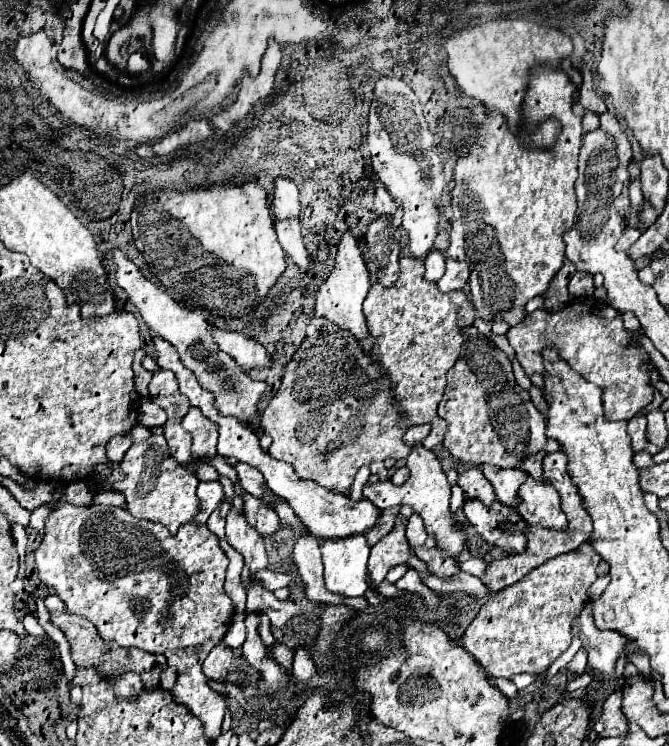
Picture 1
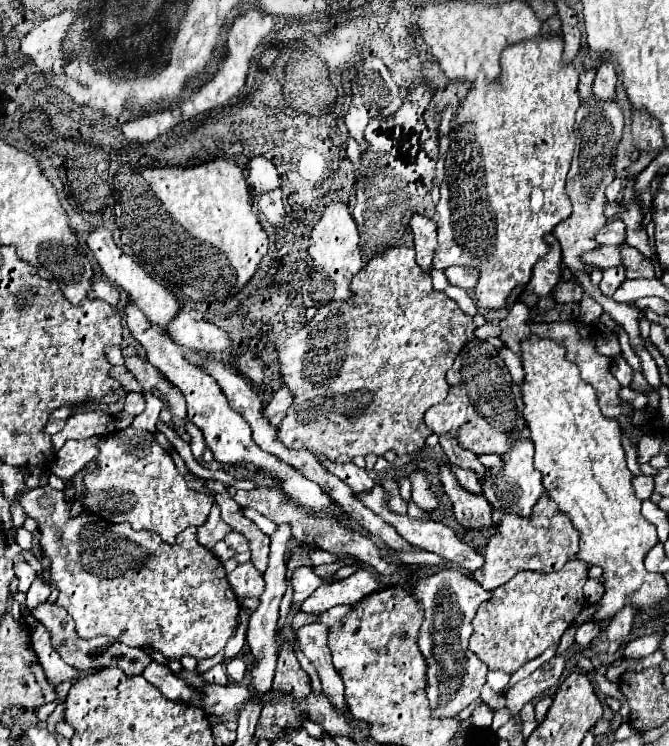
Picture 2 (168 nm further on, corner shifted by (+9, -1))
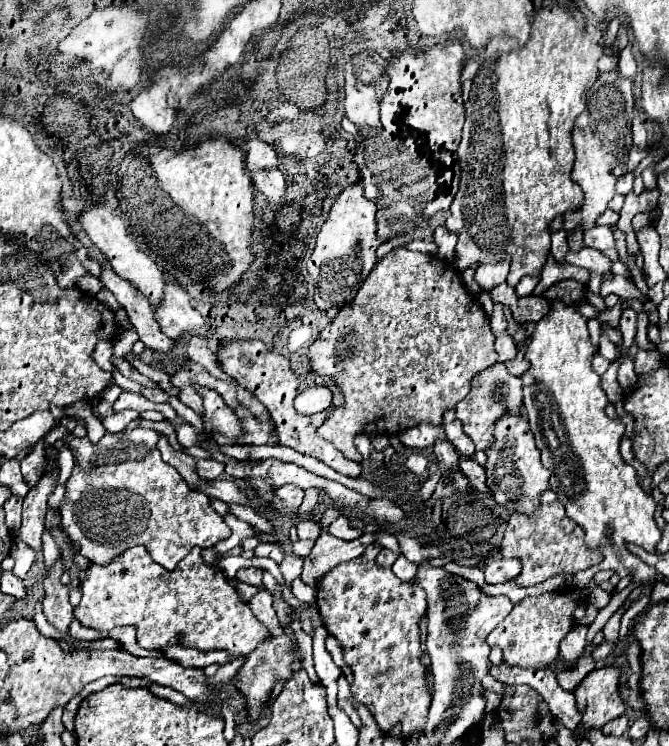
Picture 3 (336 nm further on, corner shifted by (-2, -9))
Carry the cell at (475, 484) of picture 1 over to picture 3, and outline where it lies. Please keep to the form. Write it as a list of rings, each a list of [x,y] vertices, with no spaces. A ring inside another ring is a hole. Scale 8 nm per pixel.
[[[461,459],[461,471],[465,473],[465,477],[469,479],[469,485],[473,489],[477,489],[479,493],[487,493],[487,485],[485,485],[485,469],[475,461],[467,461],[467,459]]]

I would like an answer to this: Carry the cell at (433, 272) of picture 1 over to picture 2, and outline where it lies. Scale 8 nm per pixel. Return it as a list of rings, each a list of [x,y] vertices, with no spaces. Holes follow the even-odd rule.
[[[414,215],[410,221],[410,229],[414,233],[416,261],[424,271],[432,271],[432,255],[436,249],[436,223],[428,217]]]

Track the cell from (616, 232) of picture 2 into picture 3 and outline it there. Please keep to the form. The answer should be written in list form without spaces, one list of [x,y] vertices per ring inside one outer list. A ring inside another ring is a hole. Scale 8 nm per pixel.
[[[595,227],[589,229],[585,233],[585,245],[599,249],[599,251],[607,251],[607,249],[615,249],[615,235],[611,227]]]

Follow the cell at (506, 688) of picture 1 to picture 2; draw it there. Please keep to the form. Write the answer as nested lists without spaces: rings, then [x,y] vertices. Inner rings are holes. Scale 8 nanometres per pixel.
[[[444,567],[428,577],[420,577],[412,595],[424,611],[424,623],[418,633],[418,647],[426,659],[426,697],[432,709],[432,717],[456,717],[462,709],[472,705],[486,683],[488,667],[468,649],[468,639],[472,635],[472,617],[476,615],[482,601],[492,597],[492,591],[484,591],[468,571]]]

